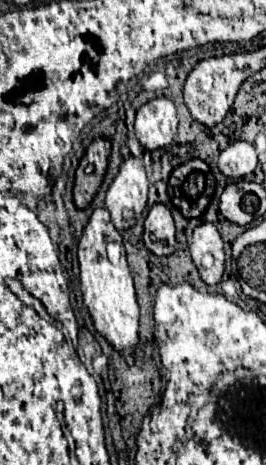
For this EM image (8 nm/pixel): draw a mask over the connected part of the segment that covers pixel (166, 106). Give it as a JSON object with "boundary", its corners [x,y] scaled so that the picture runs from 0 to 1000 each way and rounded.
{"boundary":[[[598,206],[545,219],[508,249],[508,292],[553,323],[635,314],[665,284],[665,237],[643,211]]]}

